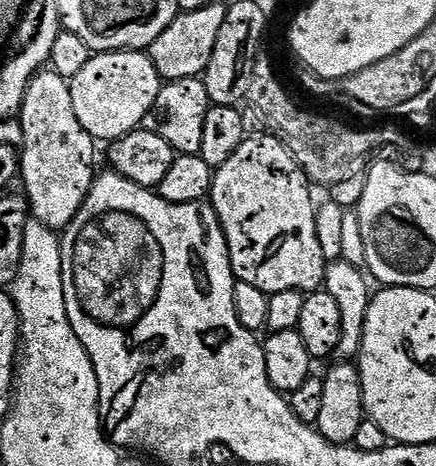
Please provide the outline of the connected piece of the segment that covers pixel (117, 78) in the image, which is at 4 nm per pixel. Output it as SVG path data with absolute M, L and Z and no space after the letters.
M116 51L114 53L95 53L89 59L89 63L85 63L85 67L81 67L81 71L77 71L77 75L70 78L69 84L73 95L73 111L80 120L81 127L96 142L110 143L118 141L120 137L140 128L146 122L147 113L153 107L159 94L161 78L157 67L146 52Z

